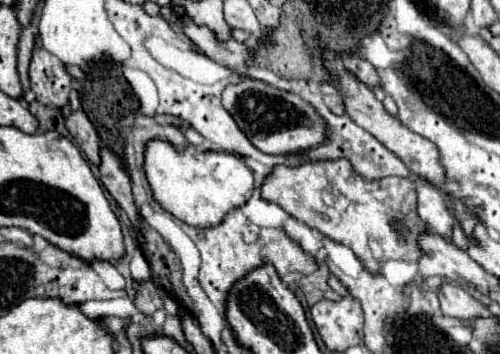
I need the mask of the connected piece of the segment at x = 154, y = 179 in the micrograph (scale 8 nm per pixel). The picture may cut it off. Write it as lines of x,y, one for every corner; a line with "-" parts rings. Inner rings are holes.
152,138
144,144
144,172
146,180
152,188
154,200
172,216
178,220
194,226
194,228
214,228
224,222
230,210
242,206
254,192
254,180
250,168
234,154
230,152
212,152
212,150
196,150
194,146
186,146
184,150
176,150
172,142
162,138
-
202,154
208,154
208,162
202,158

